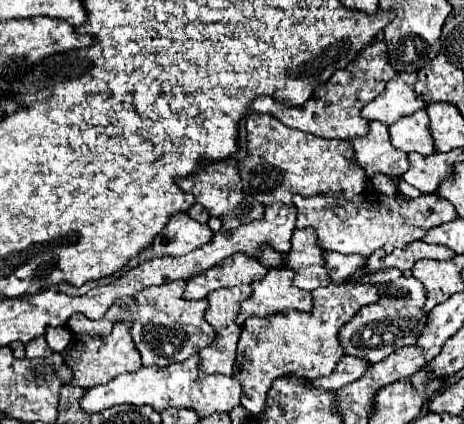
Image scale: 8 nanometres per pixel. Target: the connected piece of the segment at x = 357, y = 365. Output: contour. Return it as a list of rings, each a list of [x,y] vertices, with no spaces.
[[[343,356],[341,362],[337,364],[337,370],[330,375],[316,379],[303,378],[294,374],[299,382],[322,388],[325,390],[339,390],[341,386],[355,382],[357,378],[361,378],[361,374],[365,374],[365,370],[369,370],[371,362],[365,362],[365,358],[353,358],[353,356]]]

